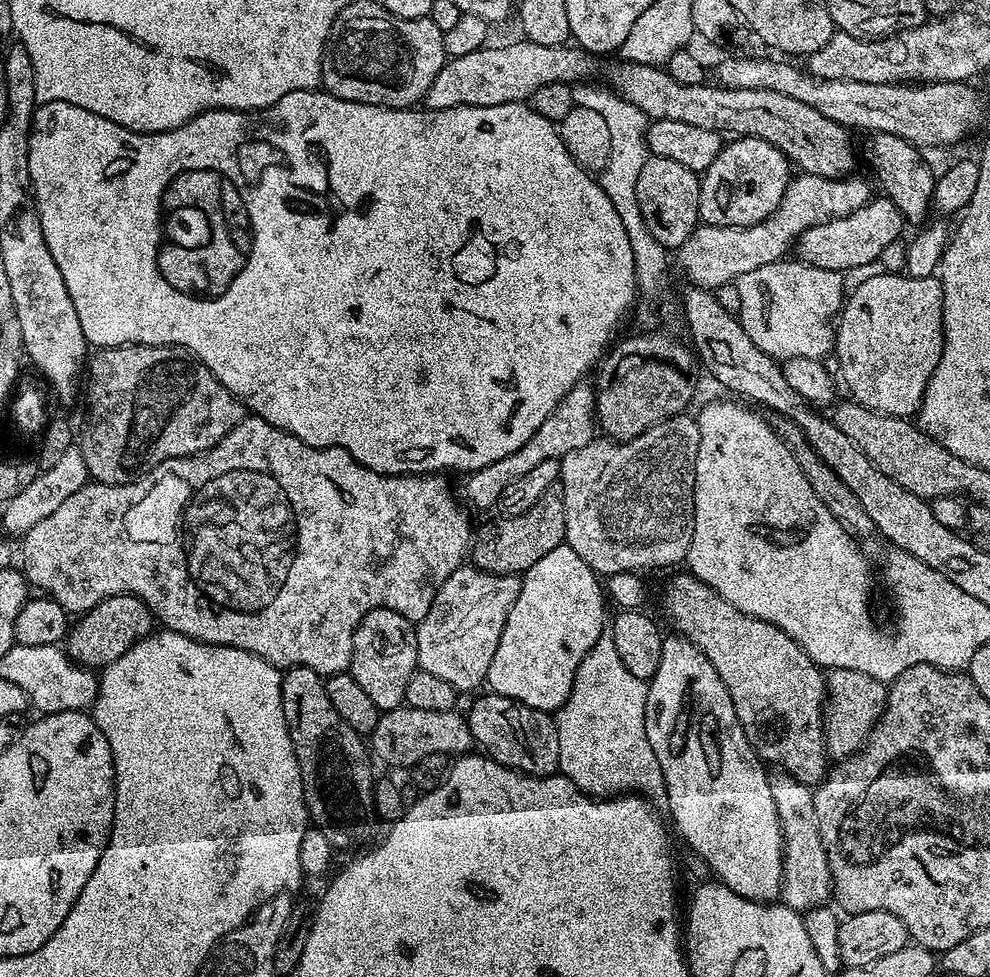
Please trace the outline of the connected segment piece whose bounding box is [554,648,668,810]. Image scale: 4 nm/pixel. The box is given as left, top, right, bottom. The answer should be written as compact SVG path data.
M593 648L582 658L582 670L576 671L574 686L554 716L558 730L559 775L593 798L612 798L625 790L639 790L653 808L667 809L668 791L662 766L658 766L658 758L646 738L644 715L648 684L642 685L636 696L630 696L622 686L620 690L612 690L618 688L614 686L618 682L604 680L600 674L592 674L592 678L590 672L586 672L586 666L588 670L592 666L587 658L592 656Z

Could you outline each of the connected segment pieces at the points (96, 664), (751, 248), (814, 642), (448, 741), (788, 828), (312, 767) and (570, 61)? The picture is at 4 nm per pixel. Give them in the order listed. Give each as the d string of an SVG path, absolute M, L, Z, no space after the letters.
M111 596L99 600L77 620L80 621L69 627L66 651L75 664L89 670L103 670L109 664L118 662L126 650L130 650L143 637L151 636L154 631L154 613L137 596Z
M849 174L833 180L824 176L797 175L797 180L796 177L789 179L782 202L772 215L745 228L701 223L678 250L680 264L688 275L687 283L697 288L715 290L723 284L735 282L742 274L750 274L750 270L758 270L758 266L770 266L770 262L785 259L793 251L800 235L810 230L810 226L842 218L868 203L868 184L856 175Z
M716 400L713 404L706 405L701 410L700 416L695 417L700 441L698 442L698 458L694 474L694 534L686 557L687 571L702 582L706 582L706 586L710 586L718 594L722 594L722 598L726 598L726 602L730 602L746 615L778 626L778 630L782 630L790 638L794 638L796 645L810 659L820 665L821 669L862 670L862 674L870 674L870 678L878 678L885 682L898 679L907 667L900 662L896 643L886 636L884 640L881 630L876 628L875 622L872 621L872 612L868 609L868 587L871 586L872 580L868 577L868 564L864 561L863 554L860 553L858 546L860 544L853 539L848 529L840 524L838 518L827 509L818 494L811 488L806 474L795 461L794 454L780 440L769 421L766 422L758 413L751 412L747 408L749 407L747 403L732 400Z
M407 706L391 708L389 712L383 713L380 721L376 724L376 729L370 734L370 748L375 759L377 756L382 763L389 764L392 768L404 768L404 770L411 769L413 764L417 764L419 760L435 752L467 753L473 744L474 741L468 729L468 721L461 713L418 710Z
M780 770L770 779L770 794L774 794L774 806L778 810L784 839L784 882L780 885L782 902L801 914L827 905L832 896L832 875L826 846L822 846L822 830L818 830L813 789Z
M290 668L283 673L282 710L286 714L286 726L298 758L302 774L304 801L308 807L308 819L326 836L333 849L356 848L372 832L372 768L368 765L370 752L362 741L361 733L356 732L334 710L326 694L325 677L309 668Z
M517 38L513 44L504 44L501 48L485 46L474 50L474 54L462 54L451 57L438 70L438 78L430 82L430 90L424 95L423 103L433 112L450 110L451 108L485 108L486 106L502 106L503 104L519 104L531 101L534 90L538 86L546 86L550 82L562 82L575 85L584 82L596 68L597 57L585 52L579 46L538 46L534 42Z

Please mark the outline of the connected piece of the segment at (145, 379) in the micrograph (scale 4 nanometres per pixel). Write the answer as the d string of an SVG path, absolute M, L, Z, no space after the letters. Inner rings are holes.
M123 344L113 348L101 348L87 361L86 364L86 384L88 380L88 413L84 416L84 429L78 432L78 447L82 458L88 467L89 477L97 484L129 484L132 480L137 480L139 476L146 475L154 466L166 462L170 458L179 456L197 456L200 452L209 452L214 445L222 442L234 426L238 426L244 420L246 409L205 364L200 363L195 356L188 355L183 348L175 346L165 346L163 344Z

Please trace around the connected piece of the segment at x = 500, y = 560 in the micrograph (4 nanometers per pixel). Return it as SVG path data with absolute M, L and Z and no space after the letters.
M553 490L542 494L542 498L538 502L534 502L534 506L530 506L530 510L526 510L526 514L518 514L517 516L497 515L496 520L488 520L484 525L477 527L474 532L474 539L470 549L470 560L475 567L481 568L484 572L490 572L494 576L511 576L513 574L523 574L527 572L530 566L534 566L534 562L538 562L538 558L546 558L546 554L550 554L550 550L554 550L559 544L564 543L564 535L566 534L566 510L564 509L564 497L559 491Z

